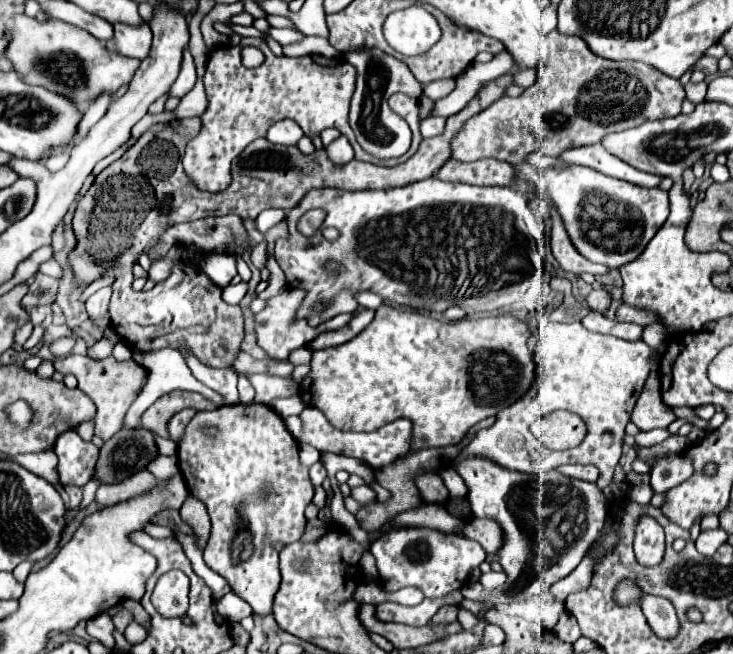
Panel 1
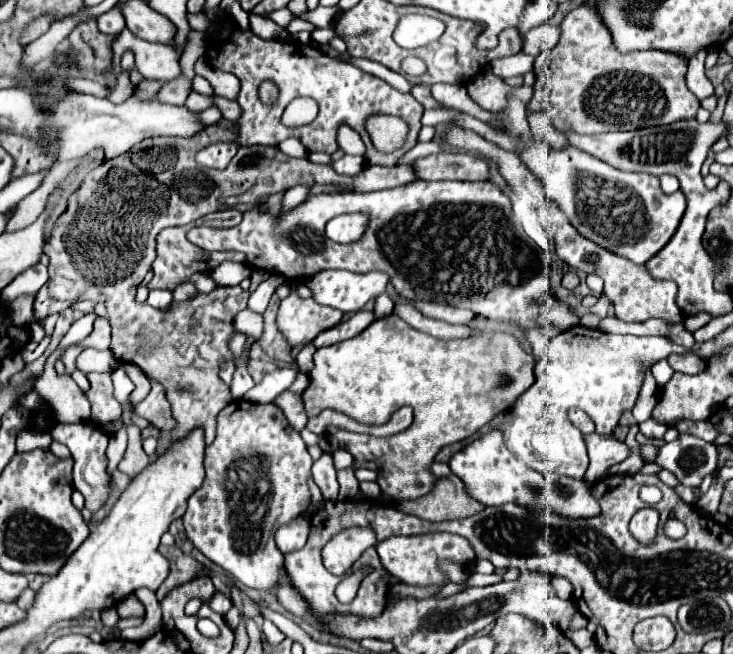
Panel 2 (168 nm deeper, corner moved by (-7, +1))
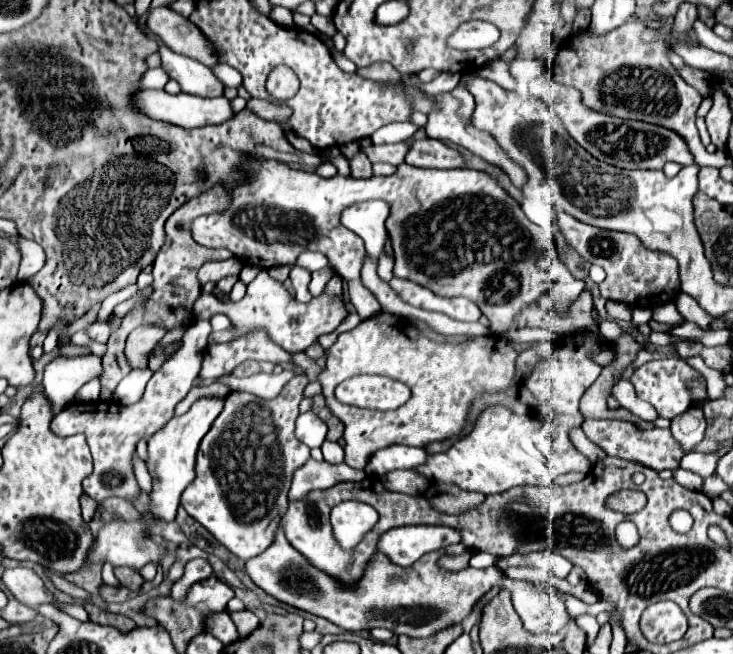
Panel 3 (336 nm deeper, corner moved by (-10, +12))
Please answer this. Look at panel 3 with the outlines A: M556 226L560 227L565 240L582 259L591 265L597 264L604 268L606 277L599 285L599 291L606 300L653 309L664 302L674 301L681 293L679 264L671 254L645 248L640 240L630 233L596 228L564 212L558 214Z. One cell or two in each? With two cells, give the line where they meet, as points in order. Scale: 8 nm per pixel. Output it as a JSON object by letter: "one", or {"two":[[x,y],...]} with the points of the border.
{"A":"one"}

